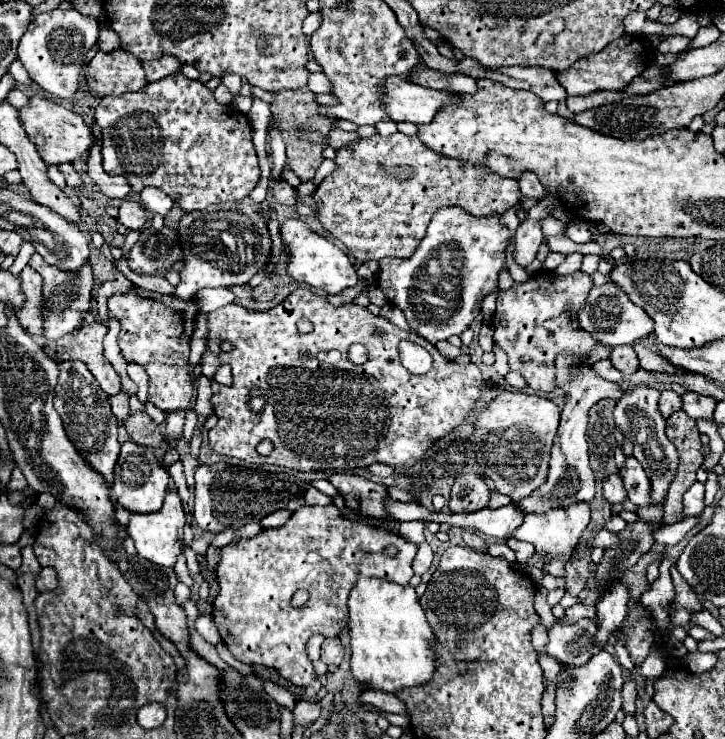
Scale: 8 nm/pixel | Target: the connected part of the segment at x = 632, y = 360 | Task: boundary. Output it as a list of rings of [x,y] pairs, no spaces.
[[[615,346],[615,348],[611,348],[609,360],[623,374],[631,374],[631,372],[635,372],[639,368],[637,352],[633,350],[633,346]]]

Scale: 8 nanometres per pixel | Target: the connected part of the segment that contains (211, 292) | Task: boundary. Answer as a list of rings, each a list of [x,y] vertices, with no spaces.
[[[205,288],[197,292],[197,306],[201,312],[213,312],[235,302],[235,294],[227,288]]]

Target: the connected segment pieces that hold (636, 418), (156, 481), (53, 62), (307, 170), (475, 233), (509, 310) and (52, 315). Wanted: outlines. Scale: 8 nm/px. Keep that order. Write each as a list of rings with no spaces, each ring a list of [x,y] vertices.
[[[635,384],[629,390],[623,392],[623,396],[617,400],[615,406],[615,426],[621,430],[621,434],[633,444],[633,456],[641,462],[647,476],[653,484],[653,504],[665,502],[667,488],[675,476],[679,458],[675,446],[665,436],[665,418],[657,410],[657,396],[661,396],[661,390],[649,386],[649,384]]]
[[[127,440],[121,446],[121,454],[119,454],[119,460],[117,460],[117,466],[115,466],[115,484],[111,488],[113,498],[121,506],[125,506],[129,512],[139,512],[139,514],[155,512],[163,504],[167,484],[169,484],[169,474],[159,464],[159,460],[157,460],[157,456],[153,454],[151,448],[137,446],[131,440]]]
[[[49,10],[31,20],[29,30],[19,40],[19,60],[45,92],[69,100],[75,98],[81,86],[83,68],[87,68],[87,52],[99,36],[99,23],[77,10]]]
[[[309,88],[301,90],[279,90],[271,104],[275,120],[279,120],[285,144],[287,144],[287,168],[293,170],[301,180],[311,180],[323,162],[323,150],[329,146],[329,132],[337,128],[335,118],[325,118],[319,112],[321,104]]]
[[[459,206],[437,210],[411,258],[379,260],[377,286],[387,296],[389,304],[403,310],[411,330],[415,330],[427,342],[447,340],[451,334],[461,334],[481,312],[483,298],[497,290],[497,274],[505,264],[507,240],[509,228],[501,222],[501,214],[491,214],[489,218],[473,218],[473,214],[465,214],[465,210],[459,210]]]
[[[577,270],[571,276],[539,272],[527,282],[515,284],[509,290],[499,292],[497,310],[493,314],[495,342],[507,352],[509,368],[519,372],[535,392],[553,392],[557,370],[555,358],[561,352],[585,356],[597,346],[597,340],[577,322],[577,314],[585,304],[585,298],[591,288],[593,278],[583,270]]]
[[[33,254],[29,262],[45,280],[43,284],[43,318],[45,318],[45,338],[47,340],[59,340],[65,334],[73,332],[77,326],[81,326],[83,316],[91,312],[91,290],[93,290],[93,270],[91,262],[85,262],[81,270],[75,272],[65,272],[57,270],[55,266],[49,266],[39,254]]]

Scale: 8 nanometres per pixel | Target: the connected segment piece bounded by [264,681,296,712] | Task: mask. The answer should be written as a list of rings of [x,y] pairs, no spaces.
[[[264,681],[265,692],[283,708],[289,708],[293,712],[296,706],[296,698],[284,687],[271,682]]]

